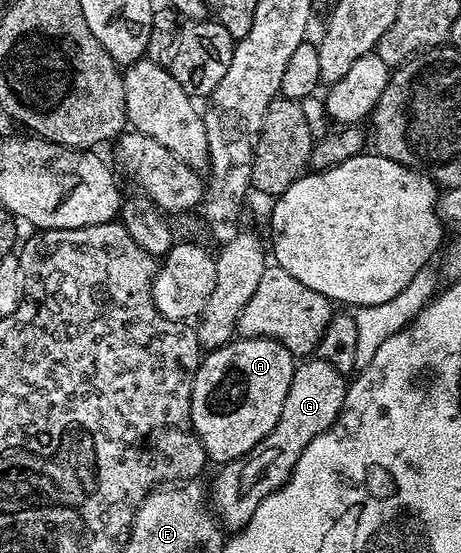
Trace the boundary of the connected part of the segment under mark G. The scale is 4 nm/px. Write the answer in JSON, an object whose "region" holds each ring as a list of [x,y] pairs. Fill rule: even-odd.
{"region":[[[308,358],[297,363],[296,372],[290,382],[290,390],[286,390],[282,414],[274,430],[270,430],[270,434],[266,434],[266,438],[262,438],[262,442],[258,442],[258,446],[251,448],[245,456],[229,460],[223,465],[212,488],[210,484],[210,507],[225,529],[244,528],[246,522],[250,522],[254,510],[258,510],[262,498],[278,490],[292,477],[292,471],[302,450],[306,450],[306,446],[315,436],[330,428],[340,417],[347,393],[346,376],[330,362]]]}

